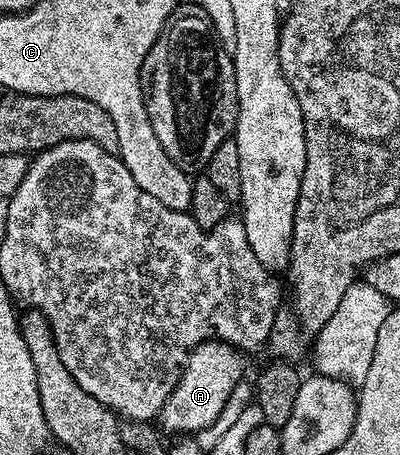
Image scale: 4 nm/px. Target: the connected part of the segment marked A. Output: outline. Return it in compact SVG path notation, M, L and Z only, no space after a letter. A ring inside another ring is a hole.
M205 341L203 345L196 346L178 377L172 395L168 395L164 407L158 412L156 421L161 432L166 435L197 435L204 427L211 425L220 411L224 411L234 388L243 384L242 357L239 350L225 341Z

